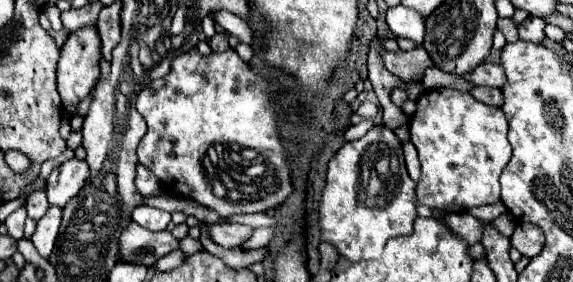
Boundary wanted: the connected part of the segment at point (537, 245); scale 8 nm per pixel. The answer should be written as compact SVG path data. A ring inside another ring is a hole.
M518 224L512 238L510 238L510 242L524 256L532 258L544 246L544 232L540 232L540 228L536 228L534 224Z

